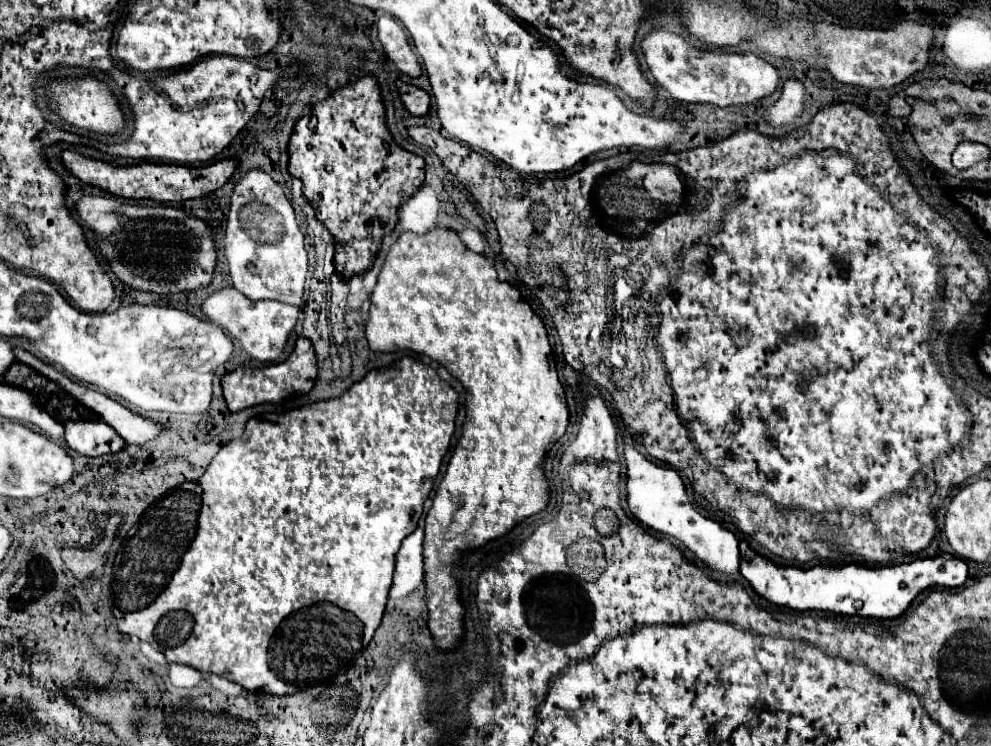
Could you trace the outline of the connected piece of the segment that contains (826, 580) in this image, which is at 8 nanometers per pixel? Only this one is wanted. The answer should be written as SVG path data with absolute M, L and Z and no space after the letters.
M741 542L741 576L753 586L753 590L765 600L787 606L793 610L829 610L847 616L867 616L867 618L897 618L901 616L913 598L927 588L959 588L969 578L967 562L955 558L953 554L939 554L935 558L913 560L909 564L885 566L885 568L865 568L859 564L847 564L841 568L813 566L809 570L799 570L793 566L775 566L753 552L747 542Z

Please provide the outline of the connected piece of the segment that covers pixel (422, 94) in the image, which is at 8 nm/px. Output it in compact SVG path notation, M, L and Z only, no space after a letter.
M397 82L397 88L399 88L399 94L401 94L401 100L403 100L405 108L413 116L425 116L429 112L431 98L425 90L421 90L417 86L411 86L411 84L405 84L405 82Z

